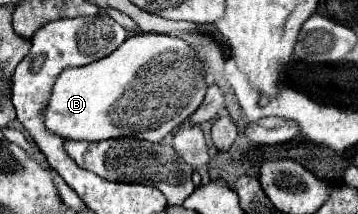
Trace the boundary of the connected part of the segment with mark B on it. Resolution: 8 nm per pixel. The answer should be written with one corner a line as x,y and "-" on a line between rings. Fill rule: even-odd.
139,33
127,37
121,47
95,63
65,69
53,85
53,93
45,109
45,125
59,137
73,141
101,141
111,137
139,137
147,141
161,141
201,105
207,91
203,77
205,75
201,61
183,39
171,35

